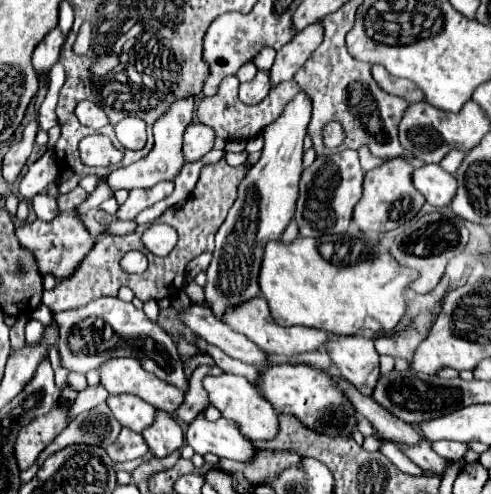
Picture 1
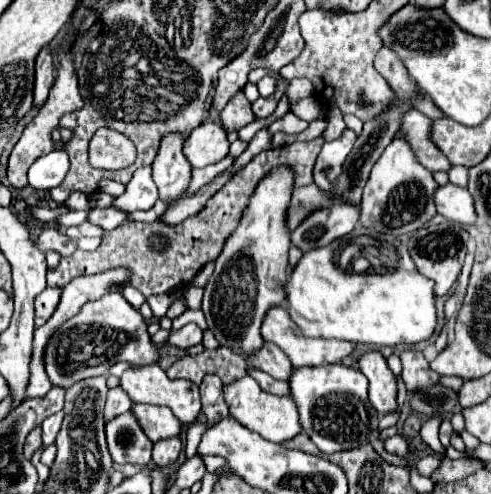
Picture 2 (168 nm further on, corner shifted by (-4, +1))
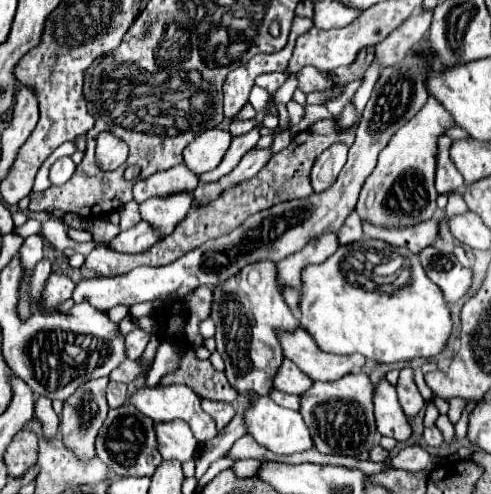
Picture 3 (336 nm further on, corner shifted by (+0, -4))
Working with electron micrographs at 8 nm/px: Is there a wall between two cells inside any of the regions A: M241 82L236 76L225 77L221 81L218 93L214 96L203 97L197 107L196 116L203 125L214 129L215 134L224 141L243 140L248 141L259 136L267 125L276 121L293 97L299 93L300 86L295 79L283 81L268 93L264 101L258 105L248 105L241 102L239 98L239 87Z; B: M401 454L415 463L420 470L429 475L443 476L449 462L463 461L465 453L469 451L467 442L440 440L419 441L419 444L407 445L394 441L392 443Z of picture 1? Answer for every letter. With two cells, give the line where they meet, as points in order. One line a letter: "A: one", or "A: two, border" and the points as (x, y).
A: one
B: two, border (431, 442), (431, 448), (449, 461)

